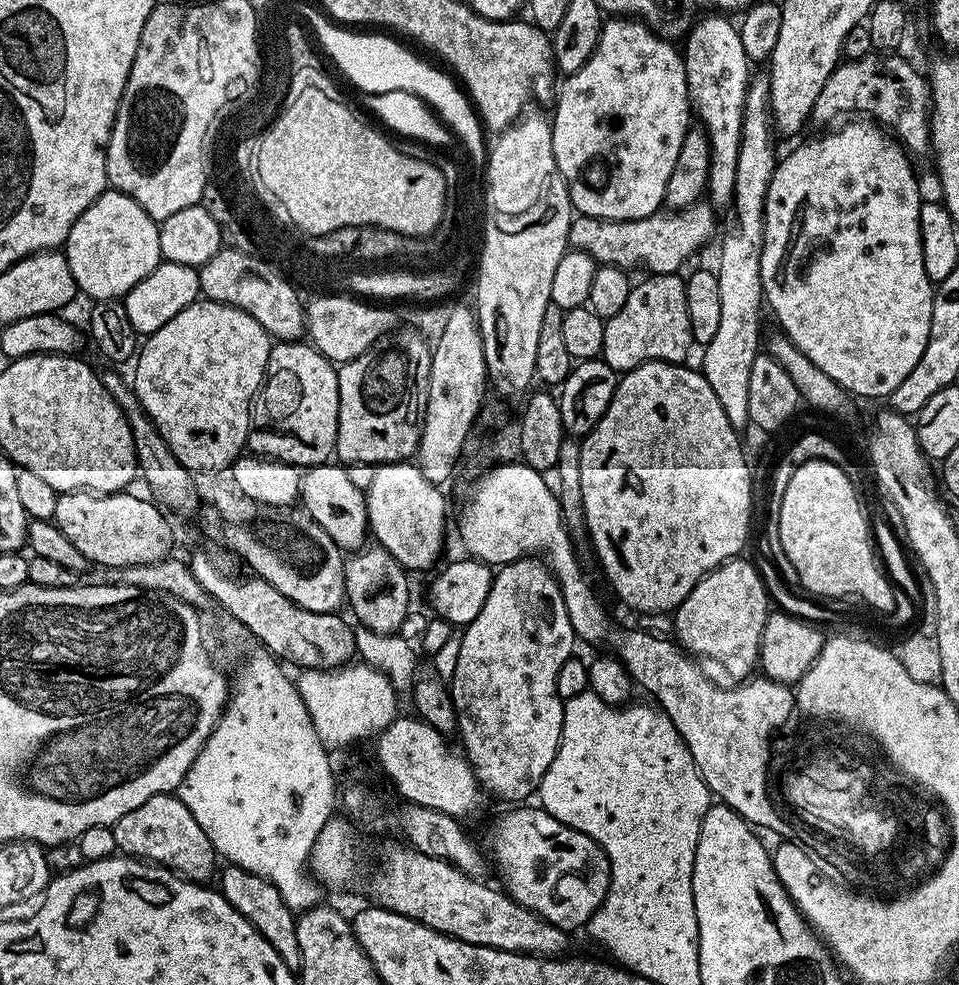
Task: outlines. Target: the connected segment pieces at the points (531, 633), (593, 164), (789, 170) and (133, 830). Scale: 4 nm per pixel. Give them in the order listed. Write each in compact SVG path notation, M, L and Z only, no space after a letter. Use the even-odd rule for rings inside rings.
M525 558L515 560L509 564L499 565L495 569L490 586L490 594L486 594L486 602L482 610L478 610L478 618L470 622L463 629L460 636L460 649L454 670L450 673L450 691L453 706L456 710L456 727L458 737L464 743L463 755L467 756L468 763L472 766L472 773L480 781L480 787L485 793L493 792L504 800L516 800L512 802L524 802L528 795L535 793L540 787L540 780L550 770L550 762L554 762L554 754L558 754L558 746L562 738L562 714L564 713L564 701L558 694L558 672L562 664L574 656L572 647L577 647L578 641L574 630L570 626L570 614L566 610L566 602L560 593L560 583L552 575L551 568L540 558Z
M608 18L603 21L598 38L598 46L594 54L573 76L563 81L560 97L556 100L556 117L551 117L552 145L554 146L554 162L558 162L558 170L568 187L573 209L581 216L593 216L603 220L641 220L647 216L655 216L661 211L666 194L666 182L670 182L670 174L674 170L674 162L678 162L678 150L682 150L682 138L686 138L690 127L690 105L688 103L688 87L686 86L686 70L681 49L671 40L665 40L657 32L646 27L636 18Z
M856 118L856 119L860 119L860 120L856 120L856 121L854 121L854 122L853 122L853 124L844 124L844 123L841 123L841 124L840 124L840 125L839 125L839 126L836 126L836 127L840 127L840 126L841 126L841 128L836 128L836 127L833 127L833 128L832 128L832 129L831 129L831 130L828 130L828 131L832 131L832 130L833 130L833 132L828 132L828 133L826 133L826 134L825 134L825 136L816 136L816 137L814 137L814 138L813 138L813 140L808 140L808 141L806 141L806 142L805 142L805 144L800 144L800 145L798 145L798 146L797 146L797 148L796 148L796 149L794 149L794 150L793 150L793 152L792 152L792 153L790 153L790 154L789 154L789 156L788 156L788 157L786 157L786 158L785 158L785 160L784 160L784 157L783 157L783 159L781 159L781 160L780 160L780 161L779 161L779 163L777 163L777 166L776 166L776 169L775 169L775 170L774 170L774 174L773 174L773 175L772 175L772 177L771 177L771 178L770 178L770 186L769 186L769 187L768 187L768 189L767 189L767 190L766 190L766 202L765 202L765 203L764 203L764 245L763 245L763 246L762 246L762 266L761 266L761 267L760 267L760 277L761 277L761 278L762 278L762 286L763 286L763 287L764 287L764 300L765 300L765 301L766 301L766 304L767 304L767 307L768 307L768 304L769 304L769 306L770 306L770 307L772 307L772 312L773 312L773 314L774 314L774 315L776 315L776 320L777 320L777 322L778 322L778 323L780 323L780 324L777 324L777 325L778 325L778 328L779 328L779 331L781 331L781 332L783 332L783 333L784 333L784 335L785 335L785 336L787 336L787 337L788 337L788 339L789 339L789 340L791 340L791 342L792 342L792 344L793 344L793 346L795 346L795 348L797 348L797 349L798 349L798 350L802 350L802 354L806 354L806 358L810 358L810 362L811 362L811 363L812 363L812 364L813 364L813 365L814 365L814 366L818 366L818 370L822 370L822 374L826 374L826 375L827 375L827 376L829 376L829 377L830 377L830 378L834 378L834 382L838 382L838 386L842 386L842 387L843 387L843 388L845 388L845 389L846 389L846 391L848 391L848 393L850 393L850 394L851 394L851 395L852 395L852 396L853 396L853 397L856 397L856 398L859 398L859 396L880 396L880 398L887 398L887 396L888 396L888 395L889 395L889 394L890 394L890 393L891 393L891 392L892 392L892 391L893 391L893 390L894 390L894 389L895 389L895 388L896 388L896 387L897 387L897 386L898 386L898 382L902 382L902 378L906 378L906 374L910 374L910 370L914 370L914 366L918 366L918 358L922 358L922 354L923 354L923 353L924 353L924 351L925 351L925 350L926 350L926 342L927 342L927 341L928 341L928 339L929 339L929 338L930 338L930 318L931 318L931 317L932 317L932 293L933 293L933 291L934 291L934 282L933 282L933 281L932 281L932 279L931 279L931 278L930 278L930 277L928 277L928 275L927 275L927 274L926 274L926 266L925 266L925 265L924 265L924 263L923 263L923 262L922 262L922 234L921 234L921 233L920 233L920 206L921 206L921 203L922 203L922 197L920 197L920 184L919 184L919 182L918 182L918 181L916 181L916 172L915 172L915 170L914 170L914 169L912 169L912 164L911 164L911 162L910 162L910 161L908 161L908 159L910 159L910 156L909 156L909 153L908 153L908 152L907 152L907 151L906 151L906 149L905 149L905 147L904 147L904 145L903 145L903 144L901 144L901 143L900 143L900 141L899 141L899 140L897 140L897 139L896 139L896 137L895 137L895 136L893 136L893 135L891 135L891 134L889 134L889 133L888 133L888 132L887 132L887 131L885 131L885 129L884 129L884 128L883 128L883 127L881 127L881 125L879 125L879 124L877 124L877 123L875 123L875 122L873 122L873 121L872 121L872 120L871 120L871 119L868 119L868 118Z
M163 792L154 798L146 798L138 810L122 814L118 822L111 825L114 842L121 853L145 862L151 862L161 868L169 868L177 876L186 880L208 882L217 871L218 857L210 838L198 826L194 814L186 810L179 795ZM216 868L216 869L215 869Z

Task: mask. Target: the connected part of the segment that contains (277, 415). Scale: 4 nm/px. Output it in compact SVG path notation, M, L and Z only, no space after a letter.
M276 342L273 343L268 355L268 369L264 371L264 382L260 386L256 398L252 402L252 421L248 424L248 442L246 445L249 453L263 456L269 460L280 460L284 464L295 464L301 469L310 468L313 464L323 464L333 459L336 451L336 435L338 434L338 368L331 360L313 348L308 342Z

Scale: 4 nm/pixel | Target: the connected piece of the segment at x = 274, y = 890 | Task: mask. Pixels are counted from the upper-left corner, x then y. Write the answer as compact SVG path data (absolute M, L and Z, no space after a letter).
M228 864L225 869L224 873L219 873L218 890L226 902L230 902L230 906L234 906L234 910L238 910L238 914L242 914L242 918L246 918L246 922L250 922L250 926L254 926L254 930L274 946L274 950L278 950L278 958L282 958L288 968L299 969L297 913L286 906L282 894L278 894L278 886L274 886L274 882L266 882L266 878L258 878L258 874L250 874L250 870L242 870L237 864Z

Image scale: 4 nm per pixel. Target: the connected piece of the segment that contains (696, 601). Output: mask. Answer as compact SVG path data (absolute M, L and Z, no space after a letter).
M733 558L704 576L690 594L674 609L674 639L685 652L709 652L720 656L728 652L728 672L732 678L753 675L760 658L760 639L770 611L768 592L760 572L745 558Z

